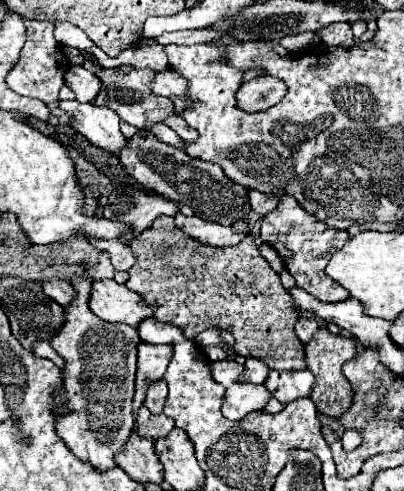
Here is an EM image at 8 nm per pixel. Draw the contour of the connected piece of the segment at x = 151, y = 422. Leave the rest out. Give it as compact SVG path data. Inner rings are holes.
M146 407L138 409L138 417L136 417L136 433L138 435L156 441L160 437L166 437L172 429L174 429L174 421L170 417L166 417L164 413L152 415L150 411L146 411Z

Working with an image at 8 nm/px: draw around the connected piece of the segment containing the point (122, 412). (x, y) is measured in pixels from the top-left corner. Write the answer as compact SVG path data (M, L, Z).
M70 279L76 289L76 299L66 309L66 319L60 331L50 339L53 349L66 359L66 369L62 373L64 387L68 393L68 411L58 415L58 435L66 443L66 447L84 463L90 463L98 471L114 469L114 457L122 447L126 447L132 431L134 431L134 415L132 415L132 397L134 397L134 375L136 375L136 347L140 343L138 331L126 323L106 323L98 319L88 307L88 293L92 291L90 279Z

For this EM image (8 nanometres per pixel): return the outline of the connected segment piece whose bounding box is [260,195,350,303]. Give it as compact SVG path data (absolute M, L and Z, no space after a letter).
M284 195L278 207L262 219L260 237L264 243L270 243L278 251L278 255L284 259L288 273L296 279L296 285L308 291L310 295L314 295L316 299L324 303L336 303L336 301L344 301L350 297L350 293L344 287L340 287L340 283L334 283L334 279L330 279L324 271L330 257L346 241L350 241L350 235L346 229L328 227L316 215L302 211L302 207L298 207L298 201L294 197Z

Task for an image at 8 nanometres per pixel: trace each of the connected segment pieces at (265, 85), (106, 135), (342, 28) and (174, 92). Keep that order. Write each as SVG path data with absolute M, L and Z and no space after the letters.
M272 75L254 77L248 83L242 83L242 87L236 93L238 107L244 111L262 111L272 105L276 105L286 95L286 83L282 79L274 79Z
M62 101L60 109L72 113L72 127L82 133L90 143L110 153L118 153L126 145L126 139L118 127L118 115L114 115L114 111L78 101Z
M332 23L324 27L322 31L318 31L318 35L326 45L332 45L332 47L352 47L354 45L350 23Z
M178 73L156 75L152 81L152 91L154 95L164 95L172 99L178 115L186 111L186 79L182 79L182 75Z

